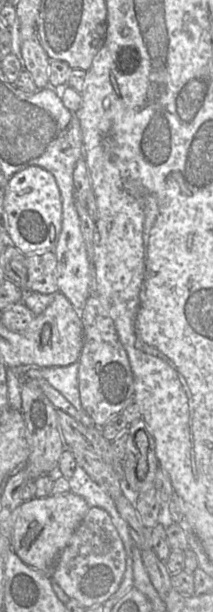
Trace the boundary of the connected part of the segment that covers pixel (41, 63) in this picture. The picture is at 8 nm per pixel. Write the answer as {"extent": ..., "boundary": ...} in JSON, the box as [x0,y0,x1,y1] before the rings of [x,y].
{"extent":[20,35,55,90],"boundary":[[[34,35],[32,39],[20,38],[20,53],[21,53],[21,60],[23,63],[23,67],[25,70],[27,70],[31,74],[32,79],[37,89],[39,90],[46,87],[50,87],[49,86],[49,64],[50,64],[50,60],[55,60],[55,59],[50,59],[48,57],[47,53],[45,52],[45,50],[43,49],[43,47],[41,46],[38,40],[37,35]]]}

